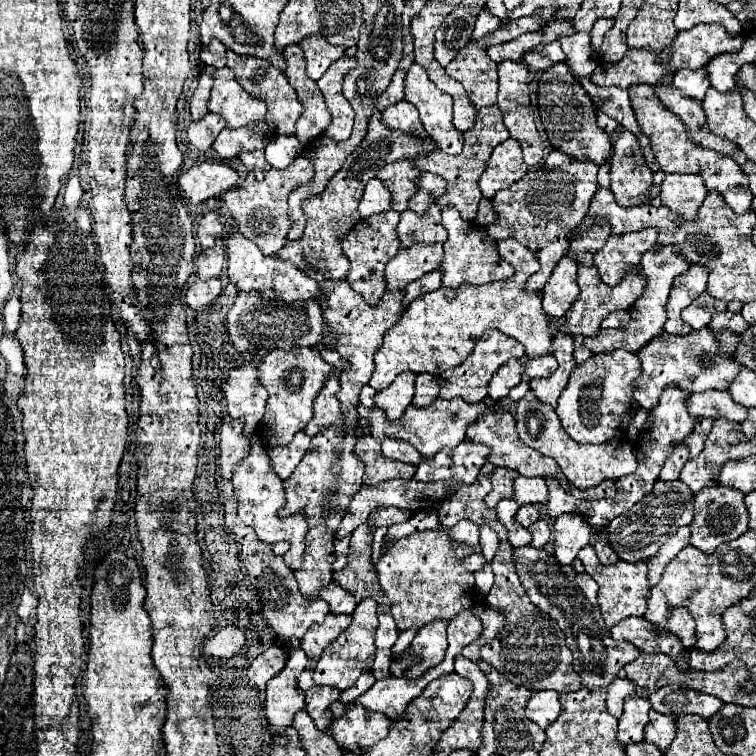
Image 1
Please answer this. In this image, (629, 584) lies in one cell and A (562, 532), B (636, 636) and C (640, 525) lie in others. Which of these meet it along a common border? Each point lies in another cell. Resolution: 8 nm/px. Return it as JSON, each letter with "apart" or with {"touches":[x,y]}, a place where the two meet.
{"A":{"touches":[581,549]},"B":{"touches":[626,618]},"C":{"touches":[632,562]}}

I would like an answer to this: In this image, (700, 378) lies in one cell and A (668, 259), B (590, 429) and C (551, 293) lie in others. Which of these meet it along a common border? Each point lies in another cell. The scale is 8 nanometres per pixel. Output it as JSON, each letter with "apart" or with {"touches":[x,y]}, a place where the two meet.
{"A":{"touches":[648,340]},"B":{"touches":[634,380]},"C":"apart"}

